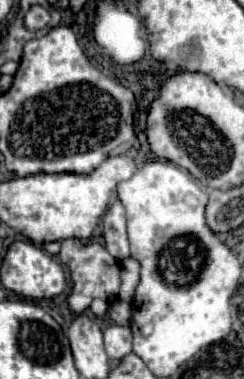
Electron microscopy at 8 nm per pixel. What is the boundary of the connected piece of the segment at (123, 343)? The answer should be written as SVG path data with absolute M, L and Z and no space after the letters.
M108 325L104 329L104 347L110 359L120 361L128 353L132 353L132 333L130 327Z

